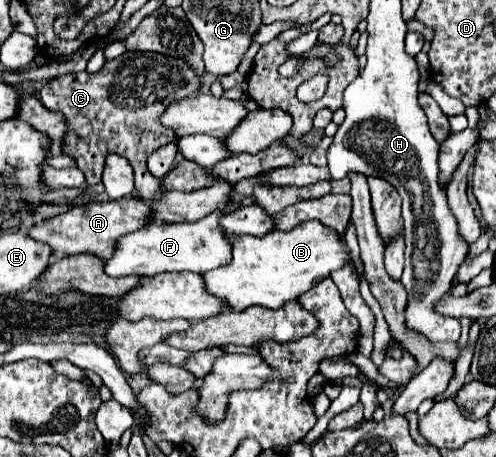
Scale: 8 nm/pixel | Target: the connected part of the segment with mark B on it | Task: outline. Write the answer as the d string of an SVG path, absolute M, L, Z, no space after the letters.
M307 221L291 231L271 231L265 237L241 235L233 241L233 259L229 265L203 273L207 291L223 299L235 311L253 305L281 309L287 301L297 301L333 271L353 265L345 235L327 229L319 221Z

